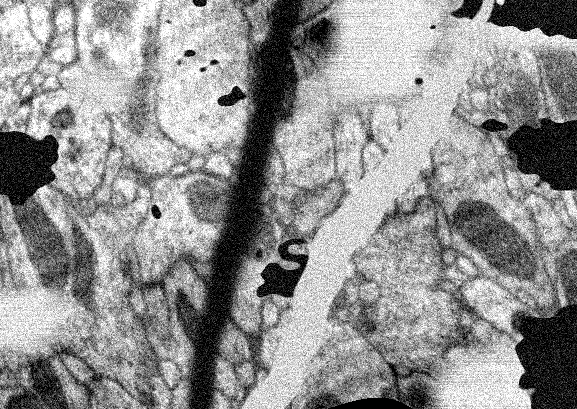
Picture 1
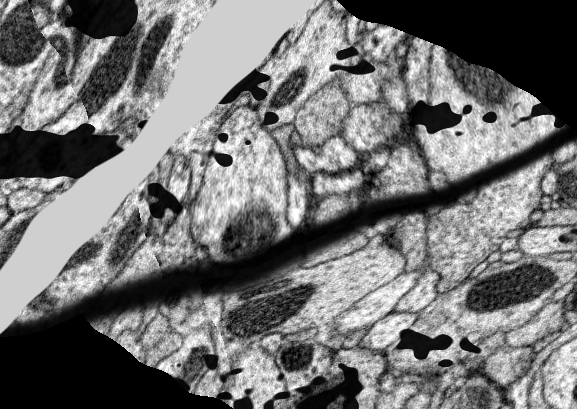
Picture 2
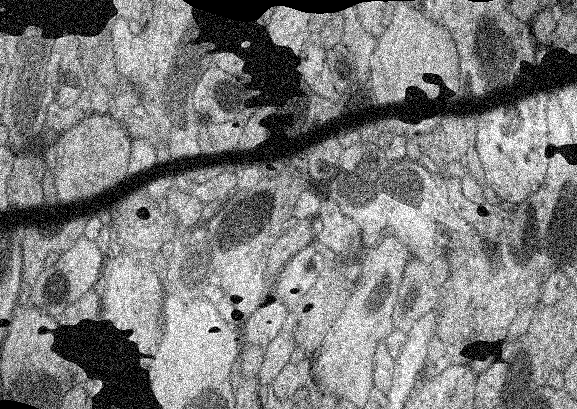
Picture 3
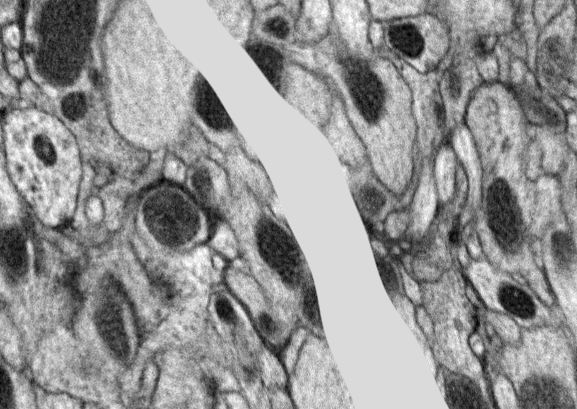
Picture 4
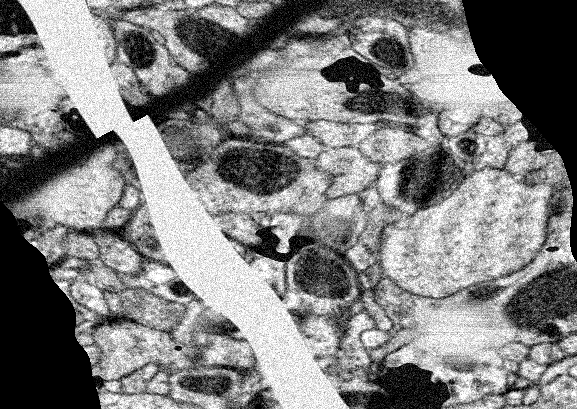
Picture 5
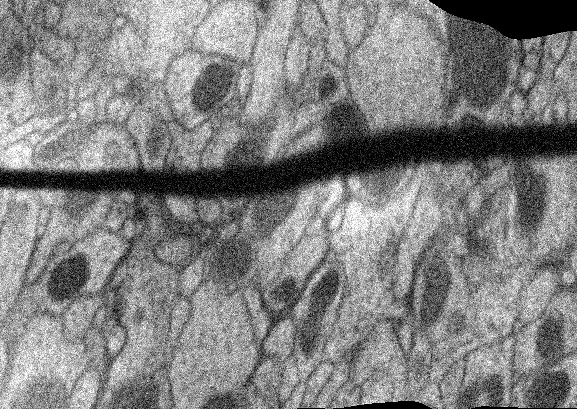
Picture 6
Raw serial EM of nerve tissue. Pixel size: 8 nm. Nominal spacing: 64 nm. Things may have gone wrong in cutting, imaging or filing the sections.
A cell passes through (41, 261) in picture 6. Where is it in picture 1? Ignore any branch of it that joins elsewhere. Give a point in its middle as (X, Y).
(494, 228)

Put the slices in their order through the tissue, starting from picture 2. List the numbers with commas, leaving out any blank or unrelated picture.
2, 1, 3, 5, 4, 6

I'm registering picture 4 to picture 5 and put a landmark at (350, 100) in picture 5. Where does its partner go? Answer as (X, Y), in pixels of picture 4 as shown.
(376, 110)

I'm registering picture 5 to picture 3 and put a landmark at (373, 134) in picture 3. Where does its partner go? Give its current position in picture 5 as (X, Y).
(369, 225)

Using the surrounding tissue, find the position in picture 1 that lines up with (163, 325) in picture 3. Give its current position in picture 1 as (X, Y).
(368, 332)

